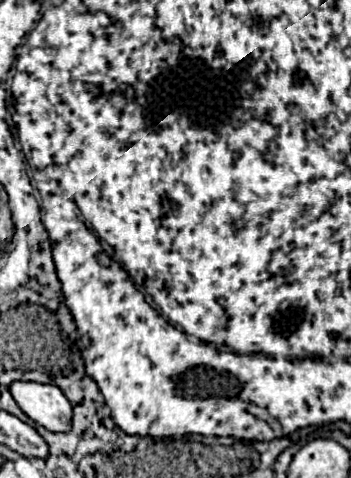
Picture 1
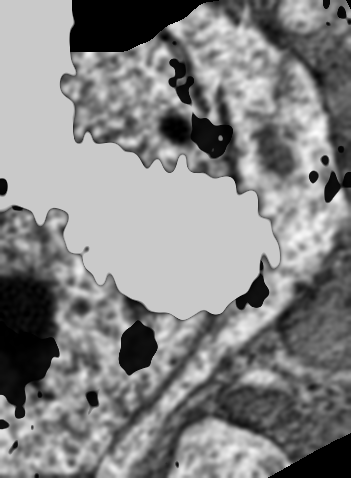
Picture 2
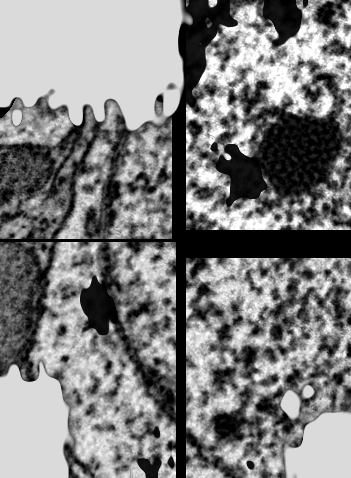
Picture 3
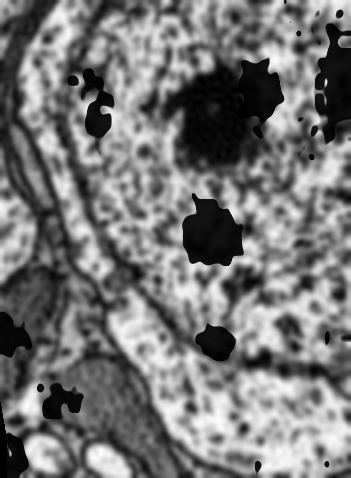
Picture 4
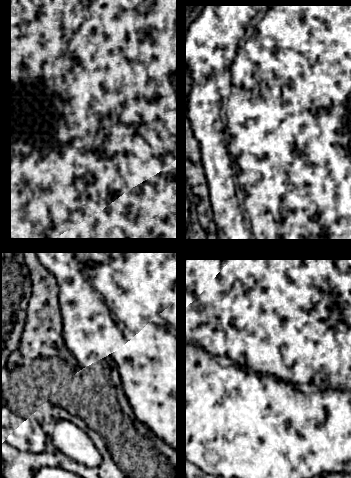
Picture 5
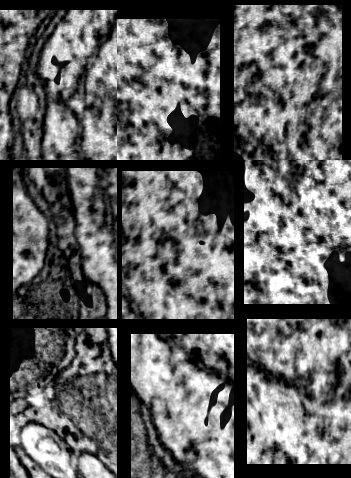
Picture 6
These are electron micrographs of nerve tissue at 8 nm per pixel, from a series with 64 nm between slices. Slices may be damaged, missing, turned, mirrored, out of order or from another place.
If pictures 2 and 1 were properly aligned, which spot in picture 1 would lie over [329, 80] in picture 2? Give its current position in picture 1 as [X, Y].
[240, 451]

